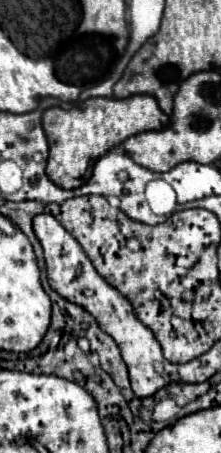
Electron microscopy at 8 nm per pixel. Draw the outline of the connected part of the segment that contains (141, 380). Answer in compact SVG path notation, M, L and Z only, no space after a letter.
M50 214L34 216L34 234L44 248L46 270L48 270L48 280L50 280L52 290L56 290L62 298L66 298L78 306L84 306L96 318L100 328L114 338L114 342L118 344L122 358L128 366L130 384L132 384L134 394L138 398L148 398L148 396L154 396L160 388L168 386L170 382L180 382L178 378L162 378L162 374L158 374L154 370L156 362L164 362L158 340L154 338L150 328L146 328L136 318L132 304L94 270L90 258L84 254L82 246L76 242L76 238L70 232L66 232L66 228Z

